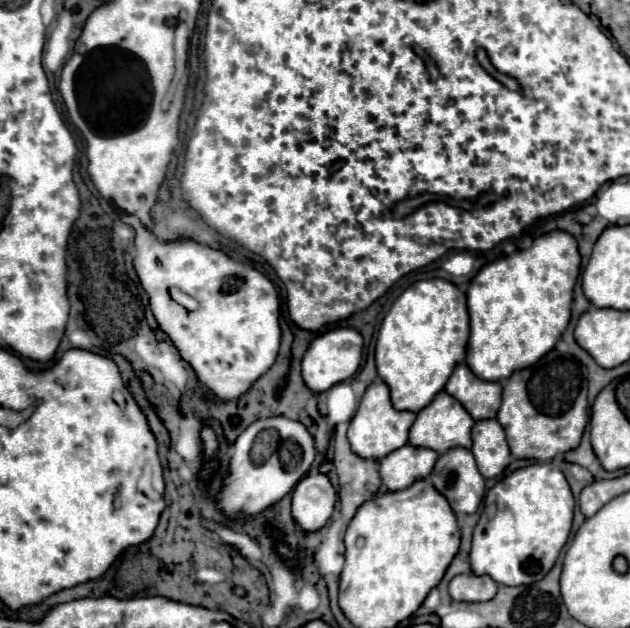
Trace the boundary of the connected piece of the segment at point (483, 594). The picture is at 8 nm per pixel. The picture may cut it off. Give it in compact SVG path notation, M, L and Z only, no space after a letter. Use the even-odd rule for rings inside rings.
M456 575L450 581L450 595L456 601L490 601L498 585L488 575Z

